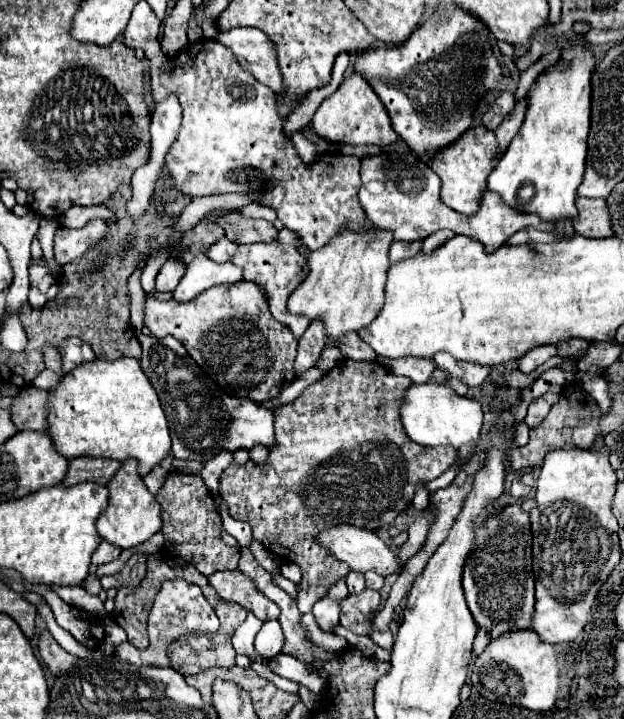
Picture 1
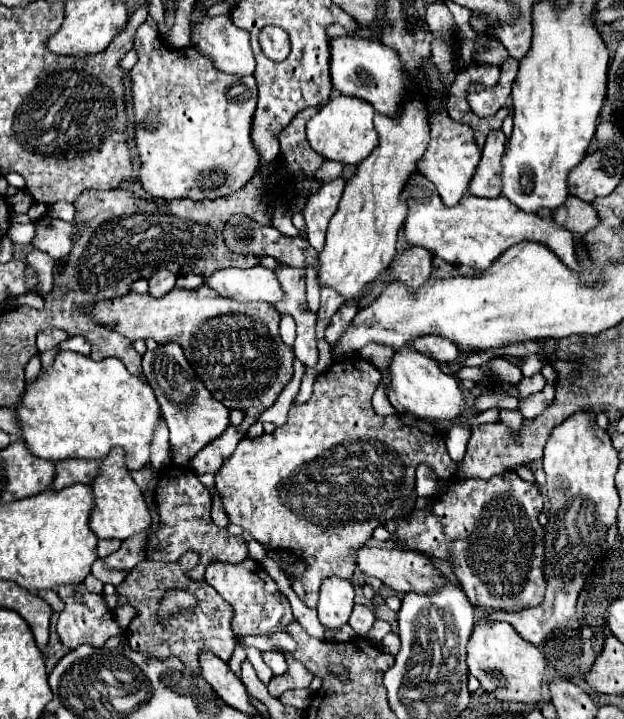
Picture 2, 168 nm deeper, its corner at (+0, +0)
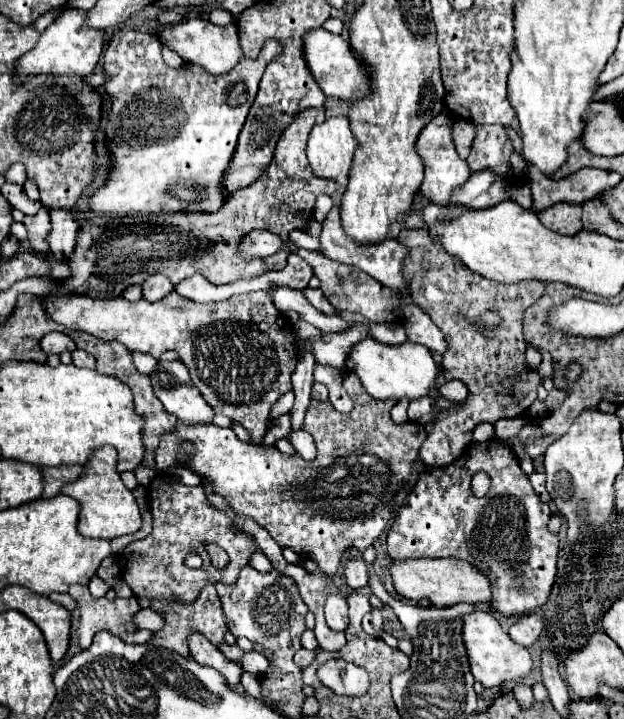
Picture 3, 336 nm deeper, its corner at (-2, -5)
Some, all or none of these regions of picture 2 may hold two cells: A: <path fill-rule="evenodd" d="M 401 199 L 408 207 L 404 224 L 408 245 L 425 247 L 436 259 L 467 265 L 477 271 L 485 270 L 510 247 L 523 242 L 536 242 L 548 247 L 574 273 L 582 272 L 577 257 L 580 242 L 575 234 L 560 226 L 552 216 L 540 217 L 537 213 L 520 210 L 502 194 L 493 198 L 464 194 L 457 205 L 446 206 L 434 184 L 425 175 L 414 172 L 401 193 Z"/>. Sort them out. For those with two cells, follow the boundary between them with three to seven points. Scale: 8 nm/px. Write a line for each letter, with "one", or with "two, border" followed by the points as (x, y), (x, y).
A: one

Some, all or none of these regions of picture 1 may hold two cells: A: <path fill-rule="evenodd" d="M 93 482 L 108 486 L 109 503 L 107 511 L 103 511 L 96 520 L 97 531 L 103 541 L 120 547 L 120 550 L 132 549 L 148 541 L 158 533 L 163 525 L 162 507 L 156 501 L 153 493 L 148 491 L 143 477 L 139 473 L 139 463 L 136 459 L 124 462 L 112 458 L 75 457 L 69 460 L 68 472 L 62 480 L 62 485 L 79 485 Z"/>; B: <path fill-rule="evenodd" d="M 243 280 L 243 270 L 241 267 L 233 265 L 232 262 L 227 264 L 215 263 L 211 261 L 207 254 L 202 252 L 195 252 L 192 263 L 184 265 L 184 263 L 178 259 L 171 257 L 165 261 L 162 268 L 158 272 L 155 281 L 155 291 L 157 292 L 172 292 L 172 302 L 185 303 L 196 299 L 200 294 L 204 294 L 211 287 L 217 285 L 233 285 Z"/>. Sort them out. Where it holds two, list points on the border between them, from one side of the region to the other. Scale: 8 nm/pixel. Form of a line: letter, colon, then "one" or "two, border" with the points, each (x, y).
A: two, border (122, 462), (119, 469), (107, 483), (108, 485)
B: two, border (186, 265), (180, 278), (173, 291)

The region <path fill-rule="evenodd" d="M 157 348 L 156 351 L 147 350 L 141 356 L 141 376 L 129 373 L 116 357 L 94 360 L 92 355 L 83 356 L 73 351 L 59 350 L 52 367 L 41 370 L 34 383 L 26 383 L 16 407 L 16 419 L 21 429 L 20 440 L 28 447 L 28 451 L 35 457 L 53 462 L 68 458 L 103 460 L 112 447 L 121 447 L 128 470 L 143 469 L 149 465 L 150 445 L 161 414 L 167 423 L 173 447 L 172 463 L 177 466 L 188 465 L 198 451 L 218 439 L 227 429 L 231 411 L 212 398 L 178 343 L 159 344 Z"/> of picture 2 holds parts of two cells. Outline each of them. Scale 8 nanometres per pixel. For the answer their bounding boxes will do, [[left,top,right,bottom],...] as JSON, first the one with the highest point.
[[141,343,230,465],[16,350,161,470]]

